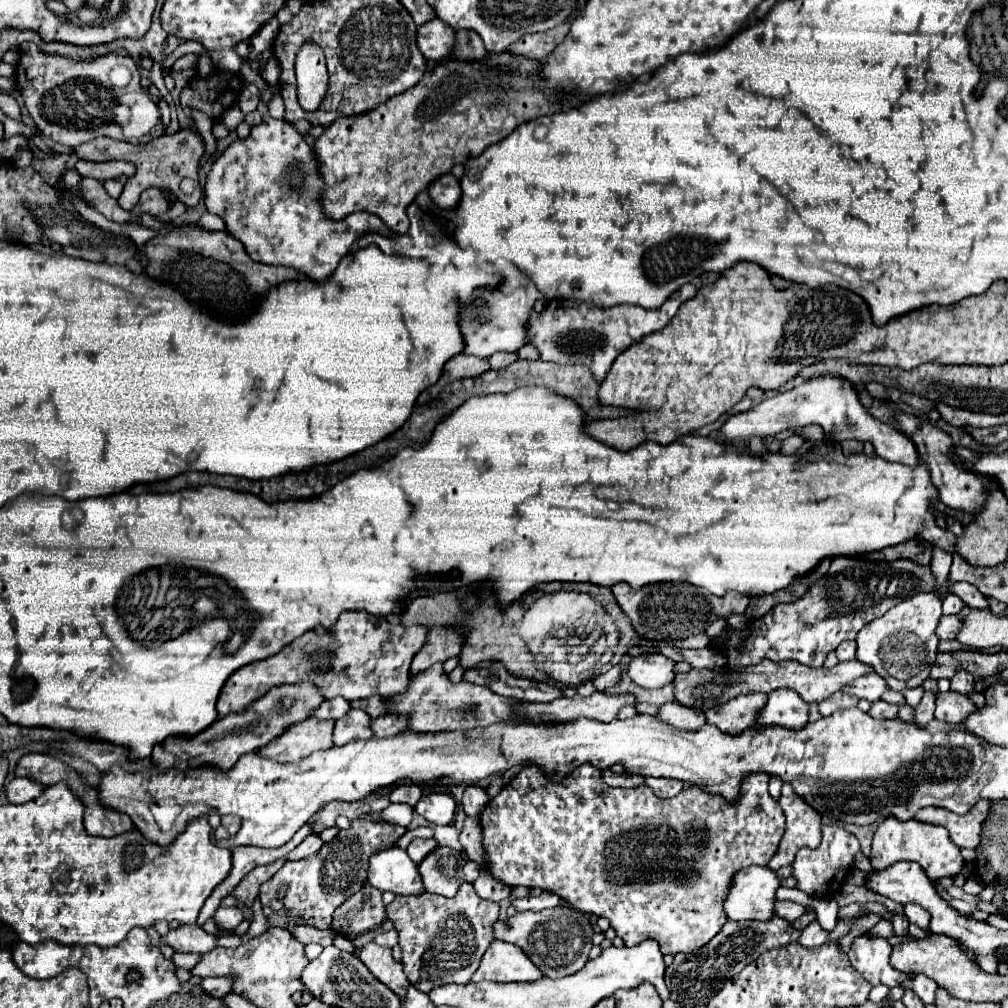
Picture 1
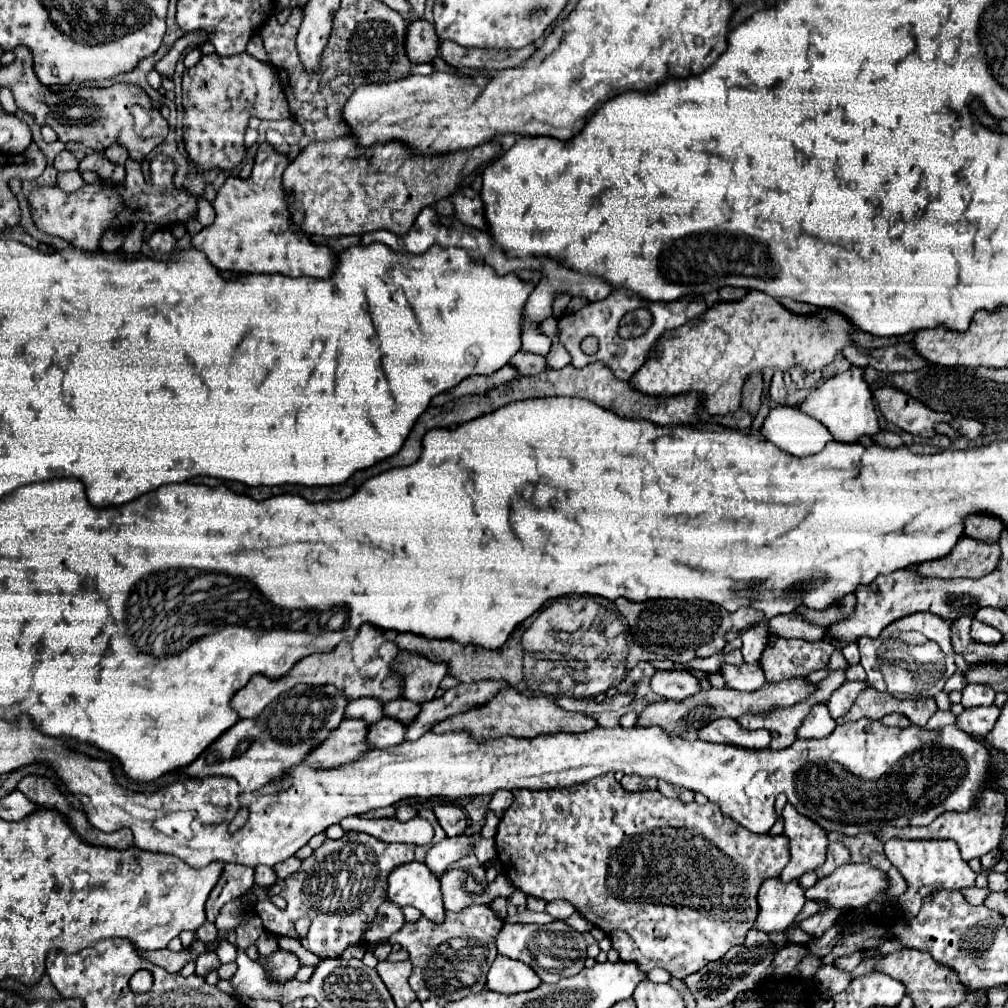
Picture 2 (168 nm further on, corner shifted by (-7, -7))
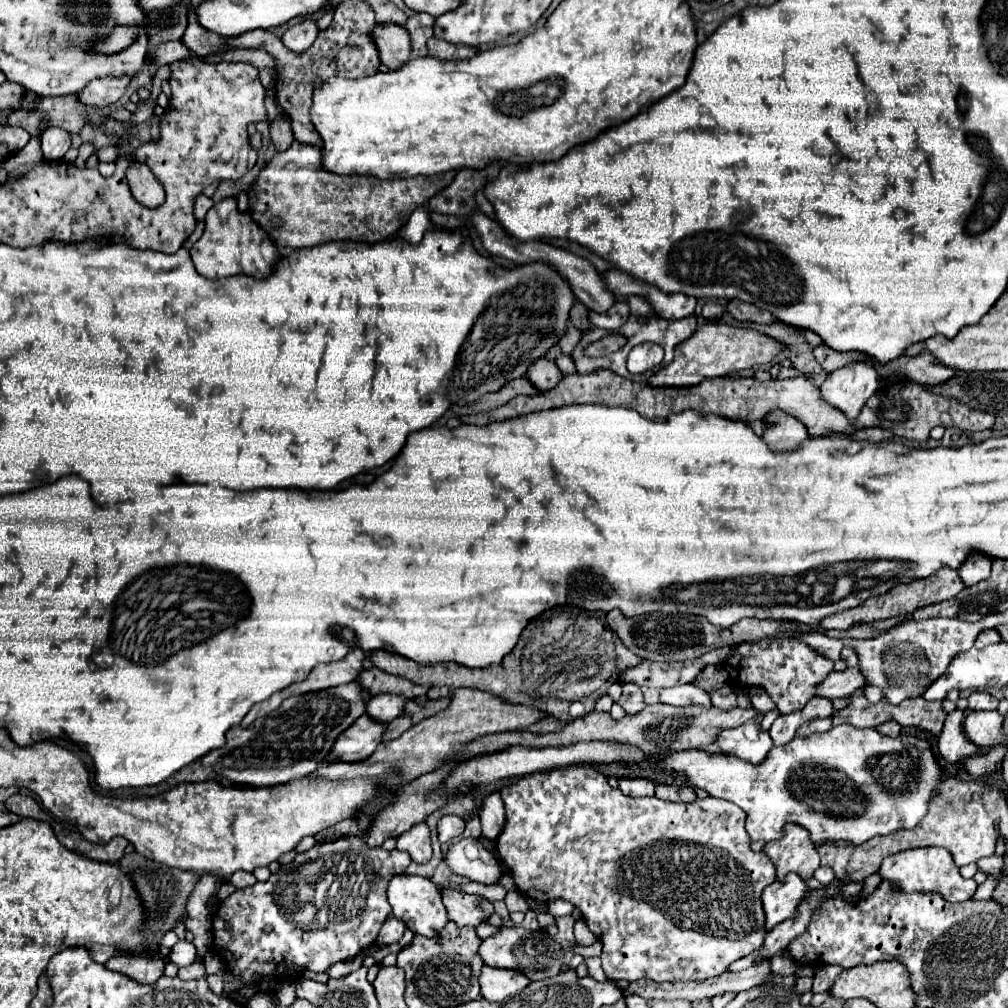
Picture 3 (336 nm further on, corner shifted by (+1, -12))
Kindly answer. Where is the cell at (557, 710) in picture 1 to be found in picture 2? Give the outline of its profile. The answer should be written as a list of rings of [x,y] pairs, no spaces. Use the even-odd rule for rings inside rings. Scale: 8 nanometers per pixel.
[[[504,687],[502,691],[498,691],[486,705],[476,707],[472,711],[460,713],[452,719],[446,719],[442,723],[438,723],[436,727],[432,727],[432,733],[448,733],[448,731],[466,731],[470,733],[470,737],[474,737],[476,741],[490,741],[490,739],[498,739],[504,735],[510,737],[536,737],[542,733],[558,733],[558,731],[566,731],[566,733],[582,733],[588,729],[594,729],[596,721],[586,717],[586,715],[576,715],[576,713],[566,713],[566,709],[560,709],[556,705],[556,701],[552,697],[526,697],[520,695],[516,689],[512,687]],[[572,723],[578,725],[578,729],[566,729]]]

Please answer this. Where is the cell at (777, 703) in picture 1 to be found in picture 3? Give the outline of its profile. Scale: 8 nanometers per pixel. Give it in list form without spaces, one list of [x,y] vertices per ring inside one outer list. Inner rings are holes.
[[[820,718],[820,720],[808,720],[804,722],[804,726],[800,726],[798,736],[808,736],[814,732],[826,732],[832,728],[832,720],[830,718]]]

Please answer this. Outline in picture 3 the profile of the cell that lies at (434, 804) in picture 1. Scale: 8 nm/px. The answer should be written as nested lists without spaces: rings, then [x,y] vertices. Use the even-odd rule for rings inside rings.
[[[442,816],[438,820],[438,838],[442,844],[458,838],[464,832],[464,820],[458,816]]]

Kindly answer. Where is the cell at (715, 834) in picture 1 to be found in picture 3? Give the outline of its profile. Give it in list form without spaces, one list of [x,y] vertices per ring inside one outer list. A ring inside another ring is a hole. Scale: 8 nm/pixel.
[[[570,766],[570,768],[560,768],[560,770],[530,774],[530,776],[518,778],[516,782],[504,786],[504,788],[500,790],[500,794],[502,794],[502,800],[504,800],[504,804],[506,804],[506,824],[504,824],[504,830],[500,832],[498,840],[496,840],[496,844],[498,844],[498,856],[500,856],[502,864],[512,872],[512,878],[514,878],[514,884],[516,884],[518,892],[522,892],[526,898],[532,898],[532,900],[536,900],[536,902],[540,902],[540,904],[546,904],[546,902],[552,902],[552,900],[558,900],[558,898],[568,900],[570,904],[574,904],[574,906],[582,912],[582,916],[584,916],[590,932],[604,944],[604,950],[602,950],[602,968],[604,968],[604,972],[606,972],[606,976],[608,976],[610,980],[628,980],[628,982],[644,980],[644,978],[646,978],[646,980],[654,980],[654,982],[706,980],[706,978],[720,976],[722,972],[728,970],[728,966],[730,966],[734,960],[748,956],[750,952],[758,950],[758,948],[764,944],[764,934],[766,934],[766,930],[764,930],[764,910],[762,910],[760,894],[762,894],[762,890],[764,890],[768,884],[772,884],[772,882],[776,880],[776,868],[774,868],[774,864],[770,862],[770,858],[768,858],[764,852],[752,852],[752,848],[750,848],[750,838],[748,838],[746,830],[744,830],[744,810],[740,810],[740,806],[736,806],[734,802],[728,802],[728,800],[722,800],[722,798],[712,798],[712,796],[708,796],[708,798],[704,798],[704,800],[694,800],[694,802],[690,802],[690,804],[664,802],[664,800],[656,800],[654,796],[652,796],[652,798],[630,798],[630,796],[624,796],[618,788],[610,788],[606,776],[600,774],[598,770],[594,770],[592,766]]]

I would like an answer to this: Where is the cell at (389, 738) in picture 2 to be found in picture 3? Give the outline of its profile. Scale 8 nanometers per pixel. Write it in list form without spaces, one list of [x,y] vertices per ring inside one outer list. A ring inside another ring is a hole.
[[[402,716],[402,718],[394,718],[392,722],[388,722],[386,730],[382,732],[382,744],[384,742],[390,742],[390,740],[396,740],[402,732],[406,732],[408,728],[412,726],[412,720],[408,716]]]

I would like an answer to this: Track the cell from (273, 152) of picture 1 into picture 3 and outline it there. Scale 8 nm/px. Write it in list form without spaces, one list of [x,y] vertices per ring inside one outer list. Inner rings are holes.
[[[224,198],[222,202],[214,204],[208,210],[204,222],[206,228],[202,238],[190,248],[192,262],[202,276],[216,280],[234,274],[246,274],[258,280],[266,280],[274,274],[276,260],[282,258],[278,254],[276,242],[272,242],[270,234],[256,226],[256,220],[252,218],[250,210],[238,210],[234,198]]]

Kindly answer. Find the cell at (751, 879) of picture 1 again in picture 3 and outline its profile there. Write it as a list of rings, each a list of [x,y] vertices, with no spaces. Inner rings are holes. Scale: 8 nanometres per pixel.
[[[788,874],[784,882],[774,882],[762,890],[762,904],[766,914],[766,930],[796,916],[800,900],[806,896],[806,882],[798,874]]]

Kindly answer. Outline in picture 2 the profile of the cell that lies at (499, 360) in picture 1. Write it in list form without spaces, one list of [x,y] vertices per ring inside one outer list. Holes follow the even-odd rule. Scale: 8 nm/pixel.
[[[518,351],[518,353],[512,357],[510,363],[512,363],[520,373],[524,373],[524,375],[538,375],[538,373],[548,371],[546,357],[542,357],[542,355],[534,355],[534,353]]]

